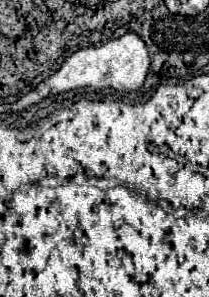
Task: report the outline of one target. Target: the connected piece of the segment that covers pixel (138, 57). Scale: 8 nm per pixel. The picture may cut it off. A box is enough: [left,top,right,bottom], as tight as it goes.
[19,33,149,109]

